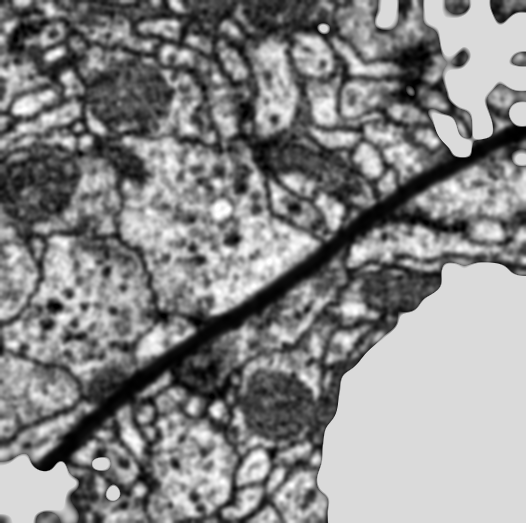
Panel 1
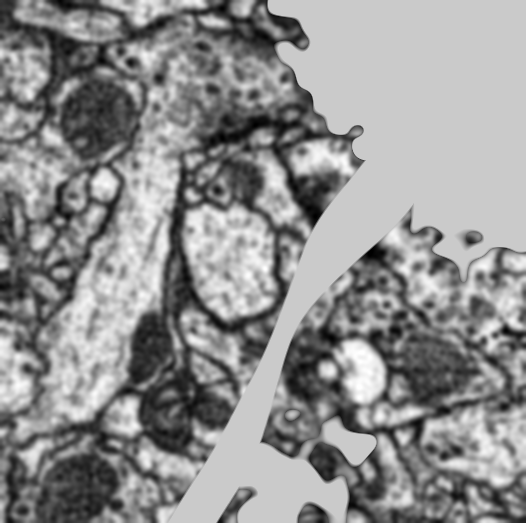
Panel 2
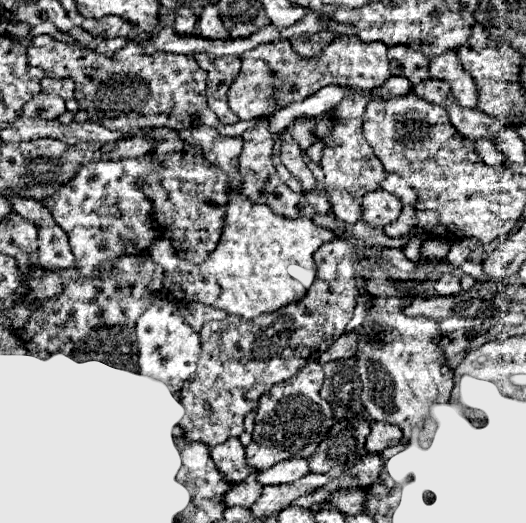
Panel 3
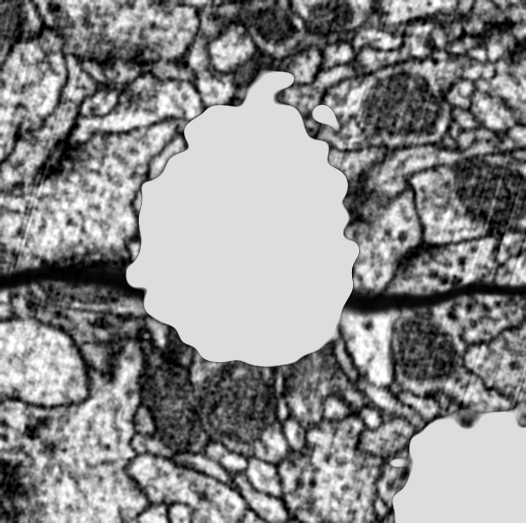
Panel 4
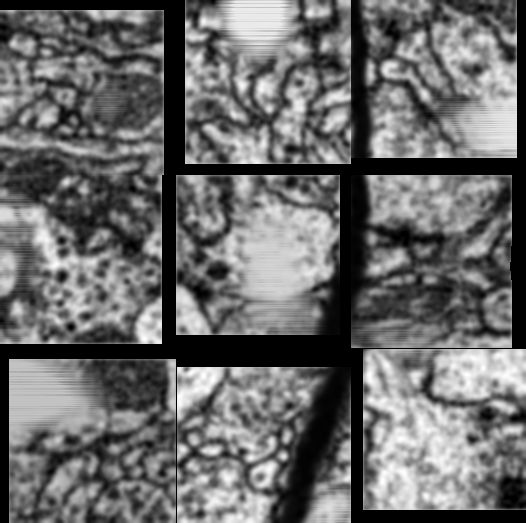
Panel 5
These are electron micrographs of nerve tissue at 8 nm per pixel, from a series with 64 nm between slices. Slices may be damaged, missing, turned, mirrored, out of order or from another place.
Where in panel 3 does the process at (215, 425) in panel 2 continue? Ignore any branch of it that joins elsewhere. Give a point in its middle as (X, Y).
(293, 419)

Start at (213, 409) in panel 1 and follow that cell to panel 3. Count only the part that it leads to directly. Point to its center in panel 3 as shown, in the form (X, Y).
(230, 457)

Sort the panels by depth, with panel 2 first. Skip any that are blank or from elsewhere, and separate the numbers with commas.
2, 3, 5, 4, 1

